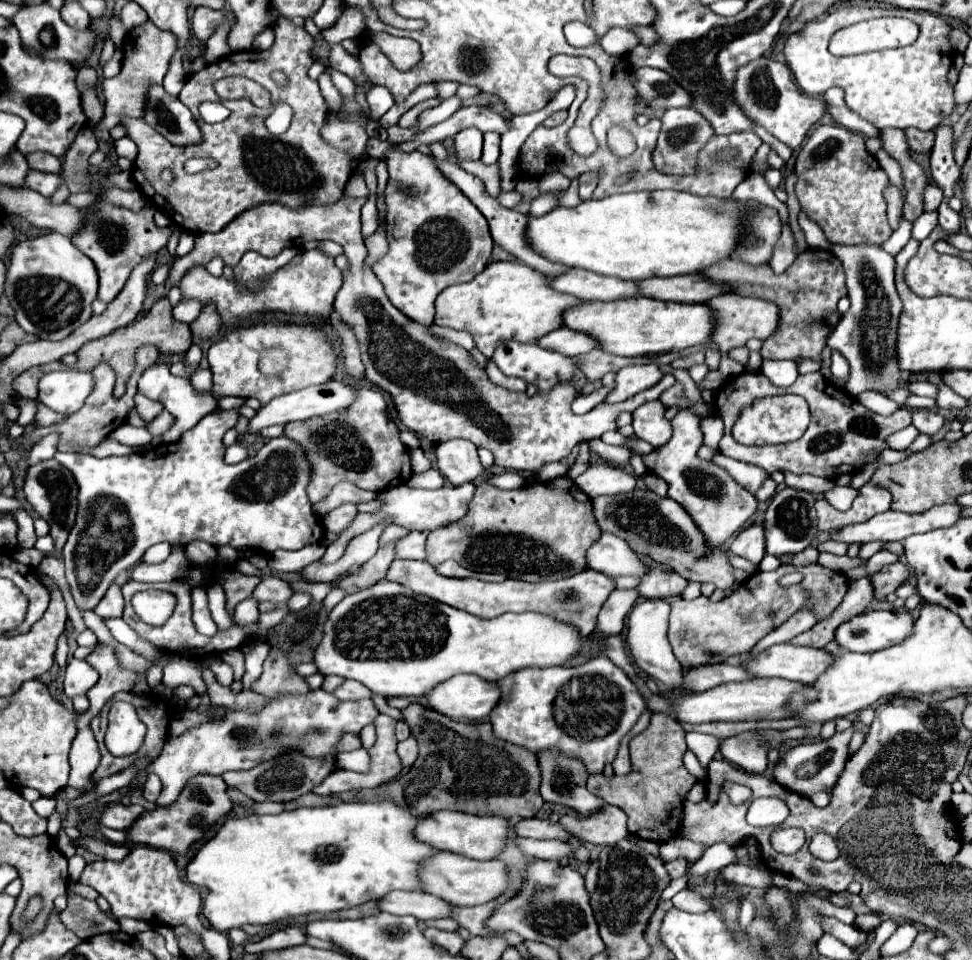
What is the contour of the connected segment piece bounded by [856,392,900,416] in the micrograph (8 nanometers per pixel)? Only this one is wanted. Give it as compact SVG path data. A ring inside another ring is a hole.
M864 392L860 396L856 396L856 400L864 406L868 406L872 412L876 414L890 414L890 412L896 412L896 408L900 408L894 400L890 400L888 396L884 394L878 394L878 392Z

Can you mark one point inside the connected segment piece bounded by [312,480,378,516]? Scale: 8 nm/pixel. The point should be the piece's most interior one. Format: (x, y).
(344, 492)

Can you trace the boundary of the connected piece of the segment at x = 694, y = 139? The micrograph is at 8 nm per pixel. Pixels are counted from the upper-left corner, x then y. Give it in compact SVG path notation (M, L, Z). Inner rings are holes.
M670 108L662 116L662 130L654 148L652 160L658 172L674 176L690 176L698 172L698 152L714 136L712 126L694 108Z

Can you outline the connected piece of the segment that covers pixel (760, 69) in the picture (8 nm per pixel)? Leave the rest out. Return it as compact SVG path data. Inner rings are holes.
M756 58L736 72L736 84L732 86L732 98L740 104L742 112L756 124L764 126L772 136L790 146L792 150L801 147L810 126L826 112L826 106L818 98L804 96L792 82L792 74L786 64L774 62L772 58Z

